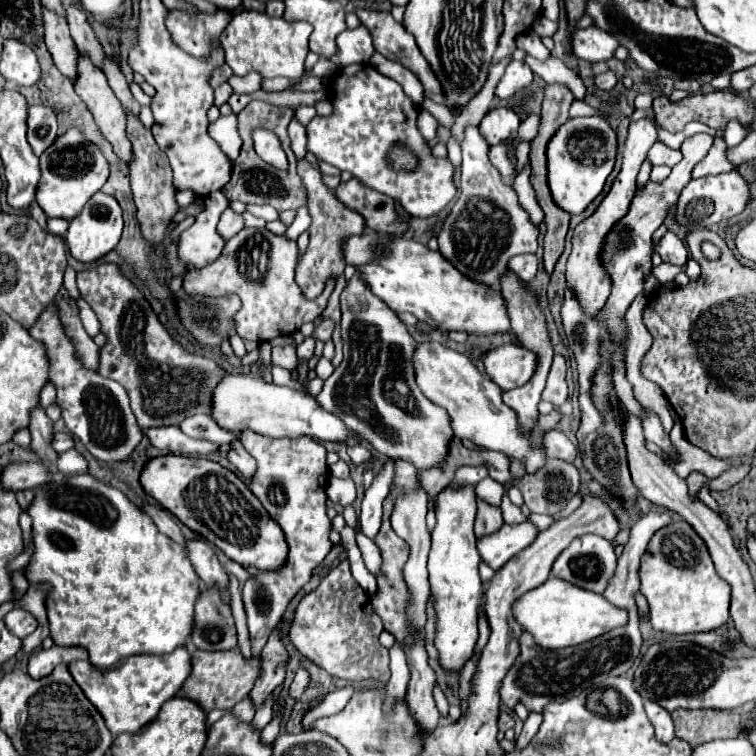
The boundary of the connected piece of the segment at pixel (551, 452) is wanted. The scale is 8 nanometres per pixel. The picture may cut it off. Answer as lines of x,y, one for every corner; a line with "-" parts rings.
549,430
545,432
545,446
547,446
547,456
557,458
557,460
565,460
569,464
575,462
577,458
577,446
559,430

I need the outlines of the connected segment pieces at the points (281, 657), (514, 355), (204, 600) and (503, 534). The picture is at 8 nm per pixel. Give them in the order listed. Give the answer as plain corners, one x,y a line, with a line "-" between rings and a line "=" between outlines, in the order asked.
275,628
261,652
261,674
253,690
249,692
255,706
259,706
267,698
267,694
273,692
285,680
287,662
289,662
289,652
281,640
279,628
=
507,342
501,346
493,346
483,356
483,364
485,364
487,376
501,390
511,390
525,384
533,376
537,358
533,352
513,342
=
203,588
195,604
195,626
191,644
199,650
233,650
237,648
237,632
231,608
221,602
215,588
=
523,522
517,526
505,524
497,532
477,540
477,550
481,560
497,572
509,558
527,548
535,540
535,536
537,528
531,522

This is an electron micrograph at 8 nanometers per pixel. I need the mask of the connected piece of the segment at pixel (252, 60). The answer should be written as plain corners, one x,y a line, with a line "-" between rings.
243,10
231,18
221,32
219,42
225,48
225,62
237,76
259,72
263,78
285,76
297,80
305,70
305,56
309,52
309,36
313,26
309,22
287,22
283,18
269,18
263,12

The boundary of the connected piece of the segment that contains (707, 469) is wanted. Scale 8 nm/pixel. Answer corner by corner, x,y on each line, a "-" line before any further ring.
675,422
673,430
669,432
669,440
677,452
677,456
669,456
665,452
665,464
667,466
673,466
675,472
681,476
681,478
687,478
689,472
697,470
697,472
703,472
705,476
709,478
715,478
719,476
723,470
727,470
731,464
737,464
737,462
743,462
745,458
737,458
737,460
717,460
713,458
711,454
707,454
705,450
693,446
687,436
685,436
685,430
683,430
683,424
681,422

